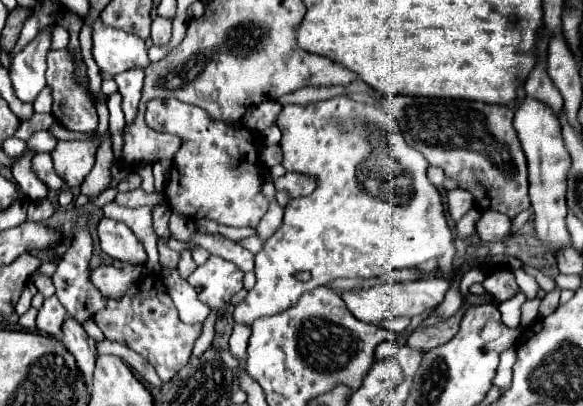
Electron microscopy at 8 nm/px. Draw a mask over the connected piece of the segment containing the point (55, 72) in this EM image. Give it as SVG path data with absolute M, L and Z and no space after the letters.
M62 49L62 51L50 51L48 53L48 71L46 71L46 83L52 87L52 97L54 97L54 105L52 105L52 115L54 119L78 133L92 133L98 125L98 115L96 115L96 107L94 101L90 99L86 87L82 87L82 83L78 83L78 79L74 79L74 55L70 55L70 51Z

